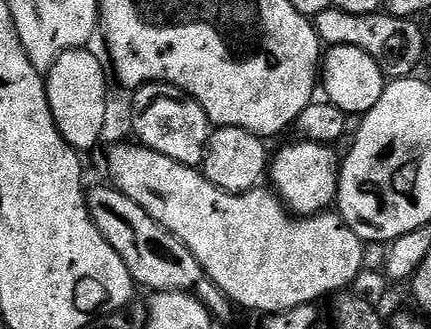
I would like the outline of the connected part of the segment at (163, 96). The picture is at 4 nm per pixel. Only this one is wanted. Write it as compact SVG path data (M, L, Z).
M142 85L134 90L131 101L131 125L135 128L138 144L157 151L182 165L199 167L203 164L203 152L213 129L205 111L195 101L176 95L172 85Z

